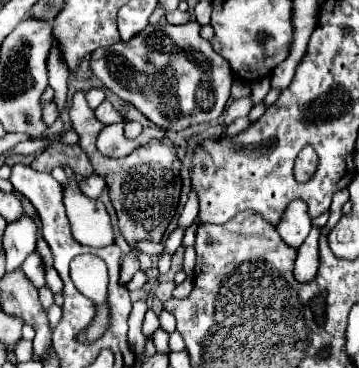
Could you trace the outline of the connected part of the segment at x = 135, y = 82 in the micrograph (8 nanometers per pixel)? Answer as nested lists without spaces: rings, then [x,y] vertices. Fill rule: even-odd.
[[[167,21],[147,25],[129,43],[119,41],[111,47],[97,49],[91,55],[91,71],[107,89],[135,105],[161,129],[183,131],[191,125],[215,121],[229,99],[233,73],[199,31],[201,25],[197,21],[185,25],[169,25]]]

